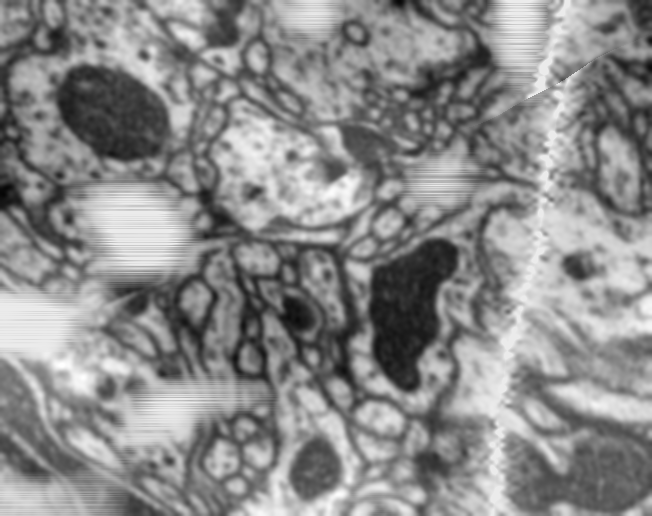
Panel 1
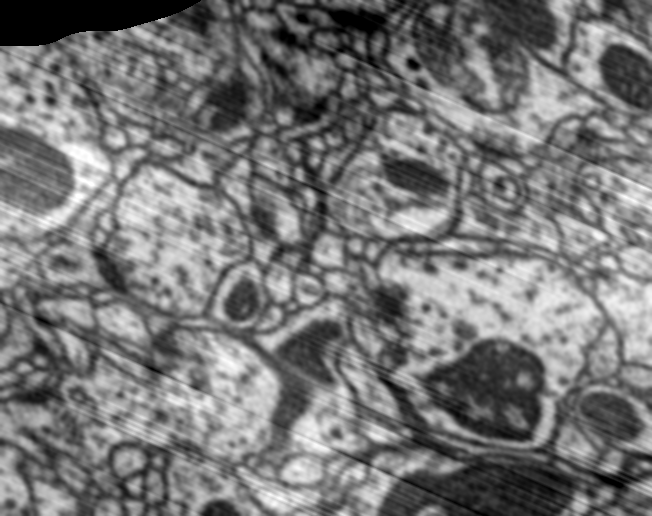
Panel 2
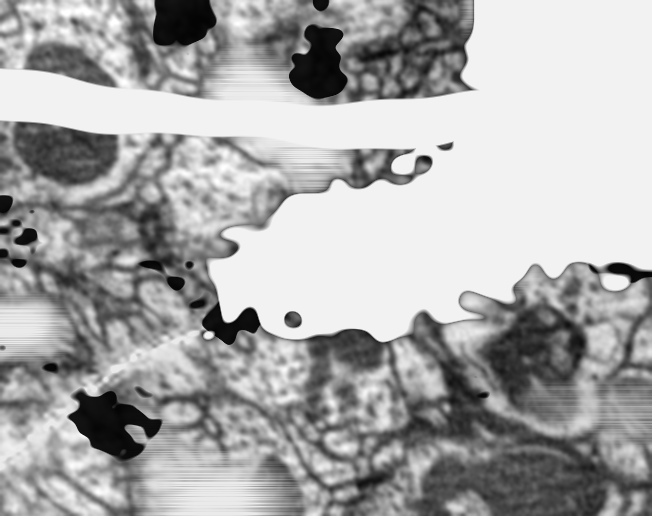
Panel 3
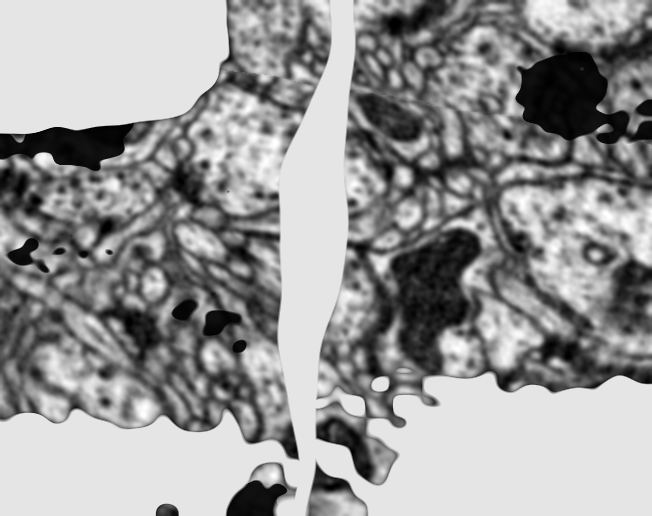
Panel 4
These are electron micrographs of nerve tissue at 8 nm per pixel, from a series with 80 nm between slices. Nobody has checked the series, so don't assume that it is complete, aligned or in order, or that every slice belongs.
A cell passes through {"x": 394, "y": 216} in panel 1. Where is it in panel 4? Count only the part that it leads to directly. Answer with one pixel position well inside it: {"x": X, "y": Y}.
{"x": 408, "y": 215}

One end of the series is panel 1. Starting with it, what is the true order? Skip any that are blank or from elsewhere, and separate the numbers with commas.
1, 4, 3, 2

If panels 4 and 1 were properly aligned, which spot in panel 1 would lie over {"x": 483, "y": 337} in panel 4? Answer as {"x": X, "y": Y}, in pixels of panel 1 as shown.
{"x": 456, "y": 362}

